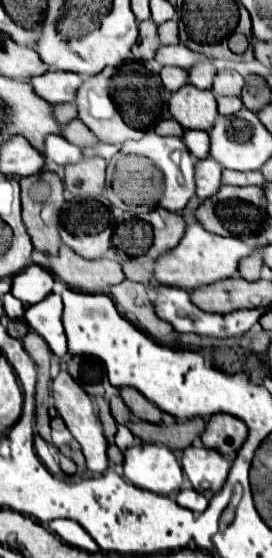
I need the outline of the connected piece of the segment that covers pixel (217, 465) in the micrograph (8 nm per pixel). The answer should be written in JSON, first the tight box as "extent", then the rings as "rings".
{"extent":[183,446,229,492],"rings":[[[189,446],[183,450],[183,472],[197,492],[219,492],[227,480],[229,468],[229,460],[217,450],[205,446]]]}

